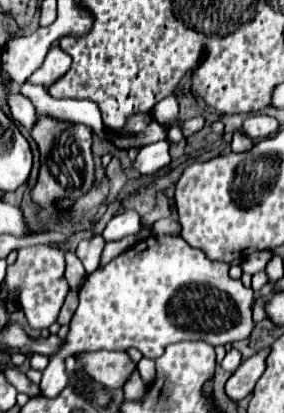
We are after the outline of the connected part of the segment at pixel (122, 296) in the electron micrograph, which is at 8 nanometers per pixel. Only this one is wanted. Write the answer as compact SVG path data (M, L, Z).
M147 237L145 241L135 243L131 249L117 255L103 269L87 275L81 291L79 291L79 307L69 323L69 335L59 353L49 357L49 365L43 371L43 379L39 383L45 397L55 397L63 387L69 385L69 377L65 368L65 357L75 355L77 351L125 351L129 347L139 349L145 357L157 359L163 355L169 343L203 339L211 345L227 345L241 339L249 339L255 321L253 321L253 299L255 293L251 287L245 287L241 279L231 279L227 275L229 265L211 261L203 251L191 247L181 237Z

